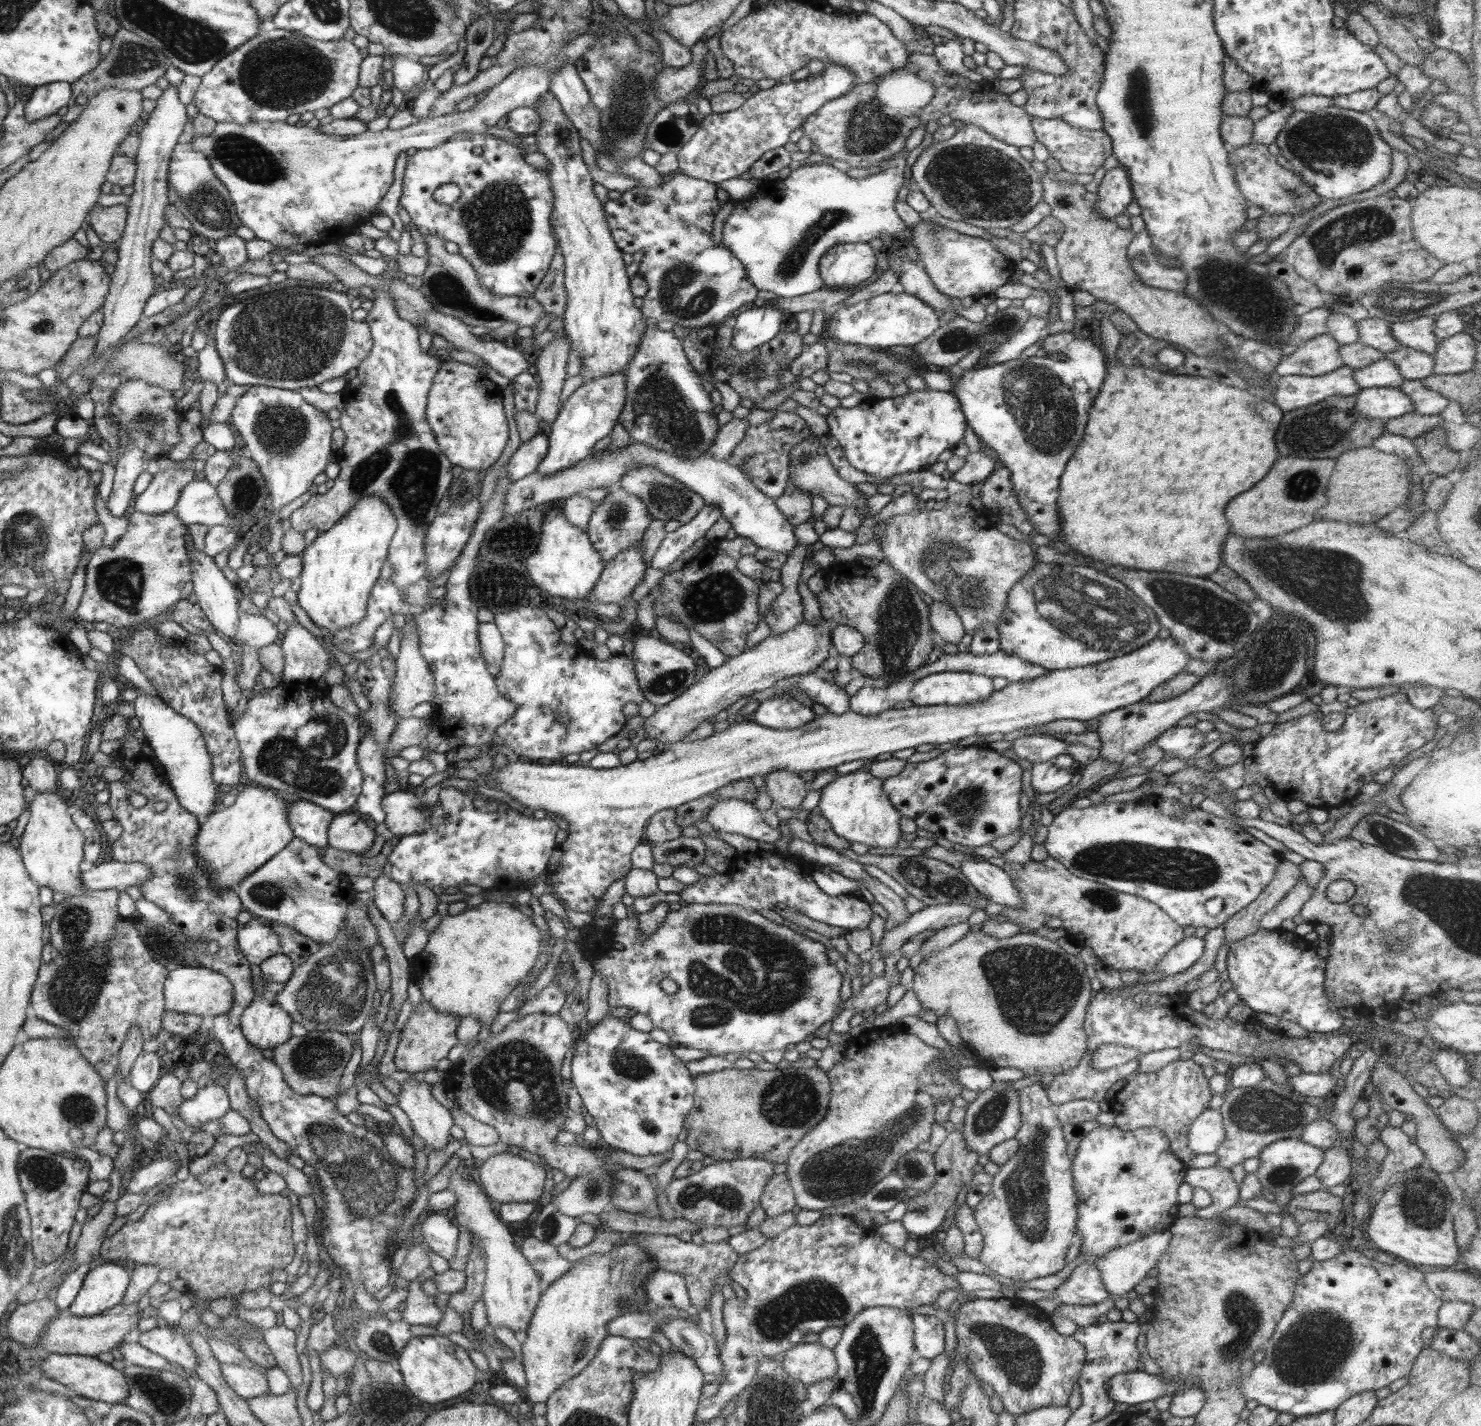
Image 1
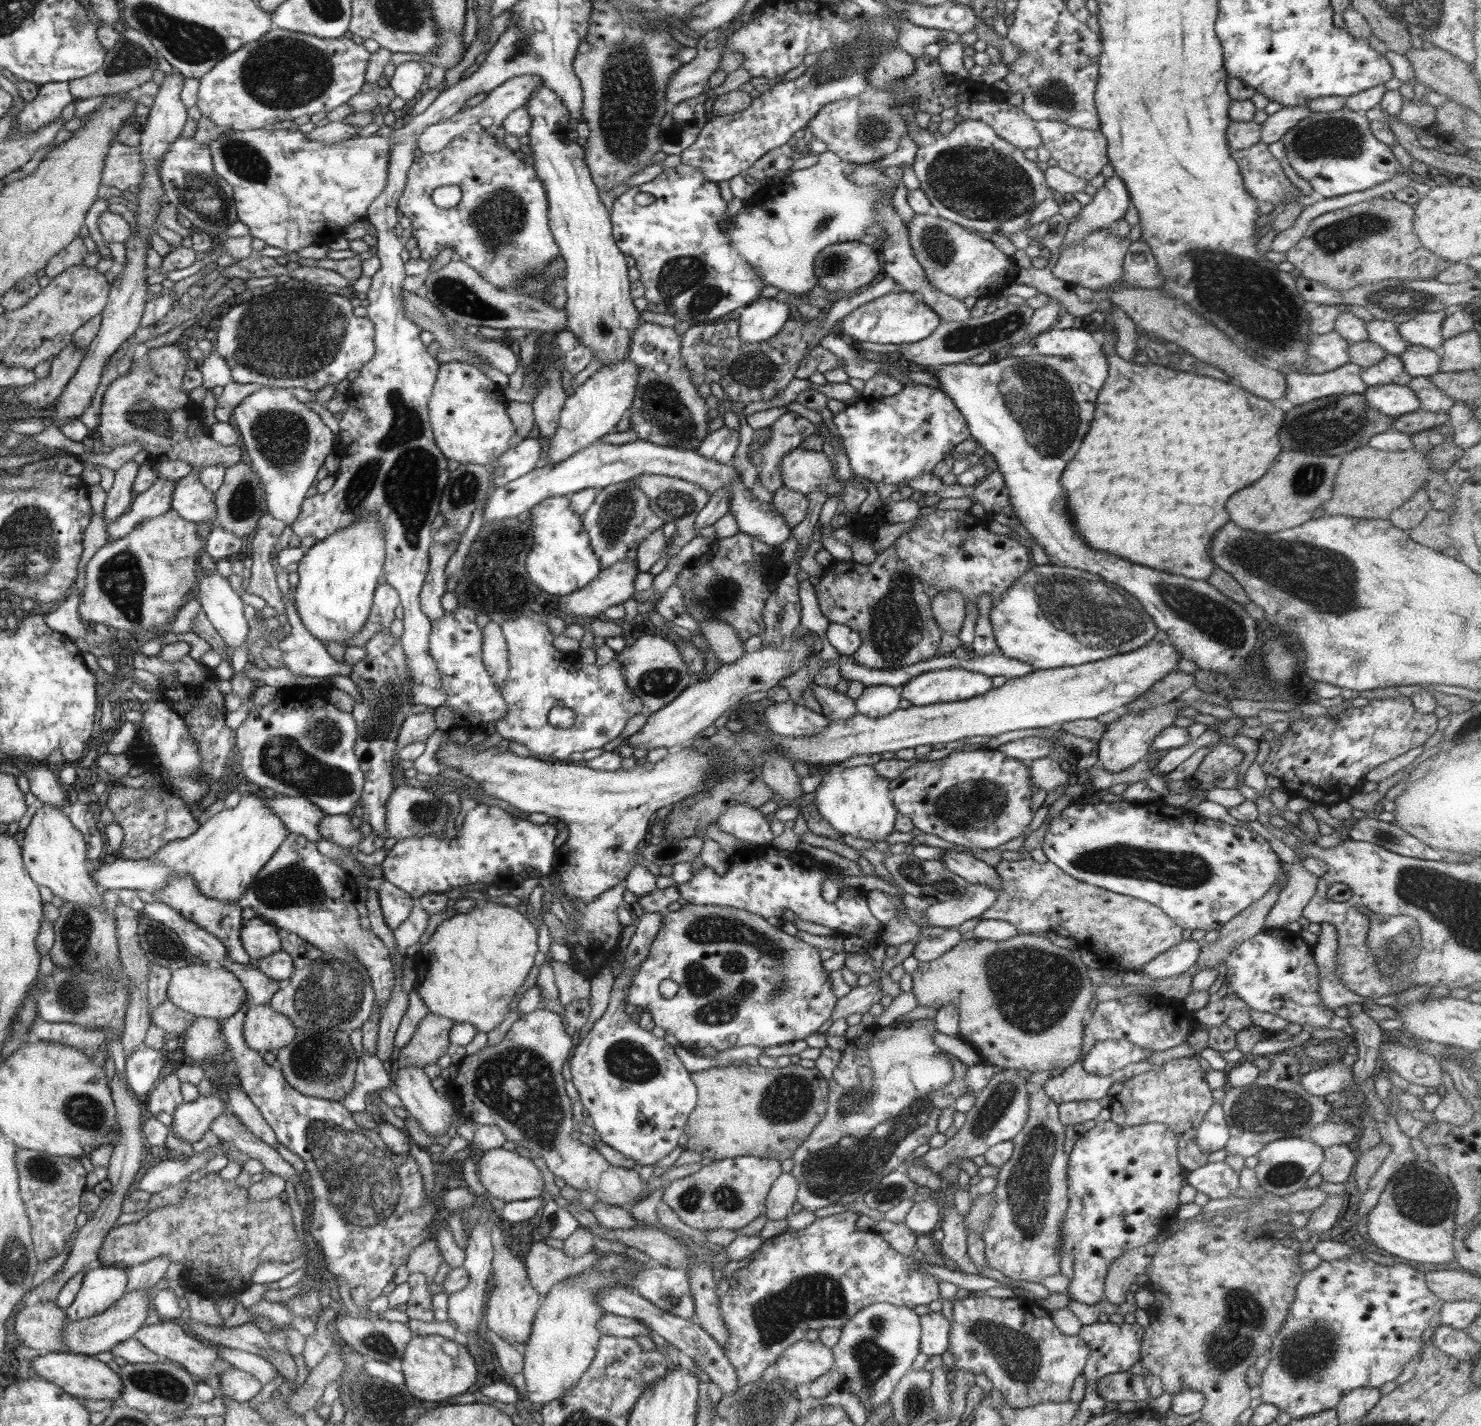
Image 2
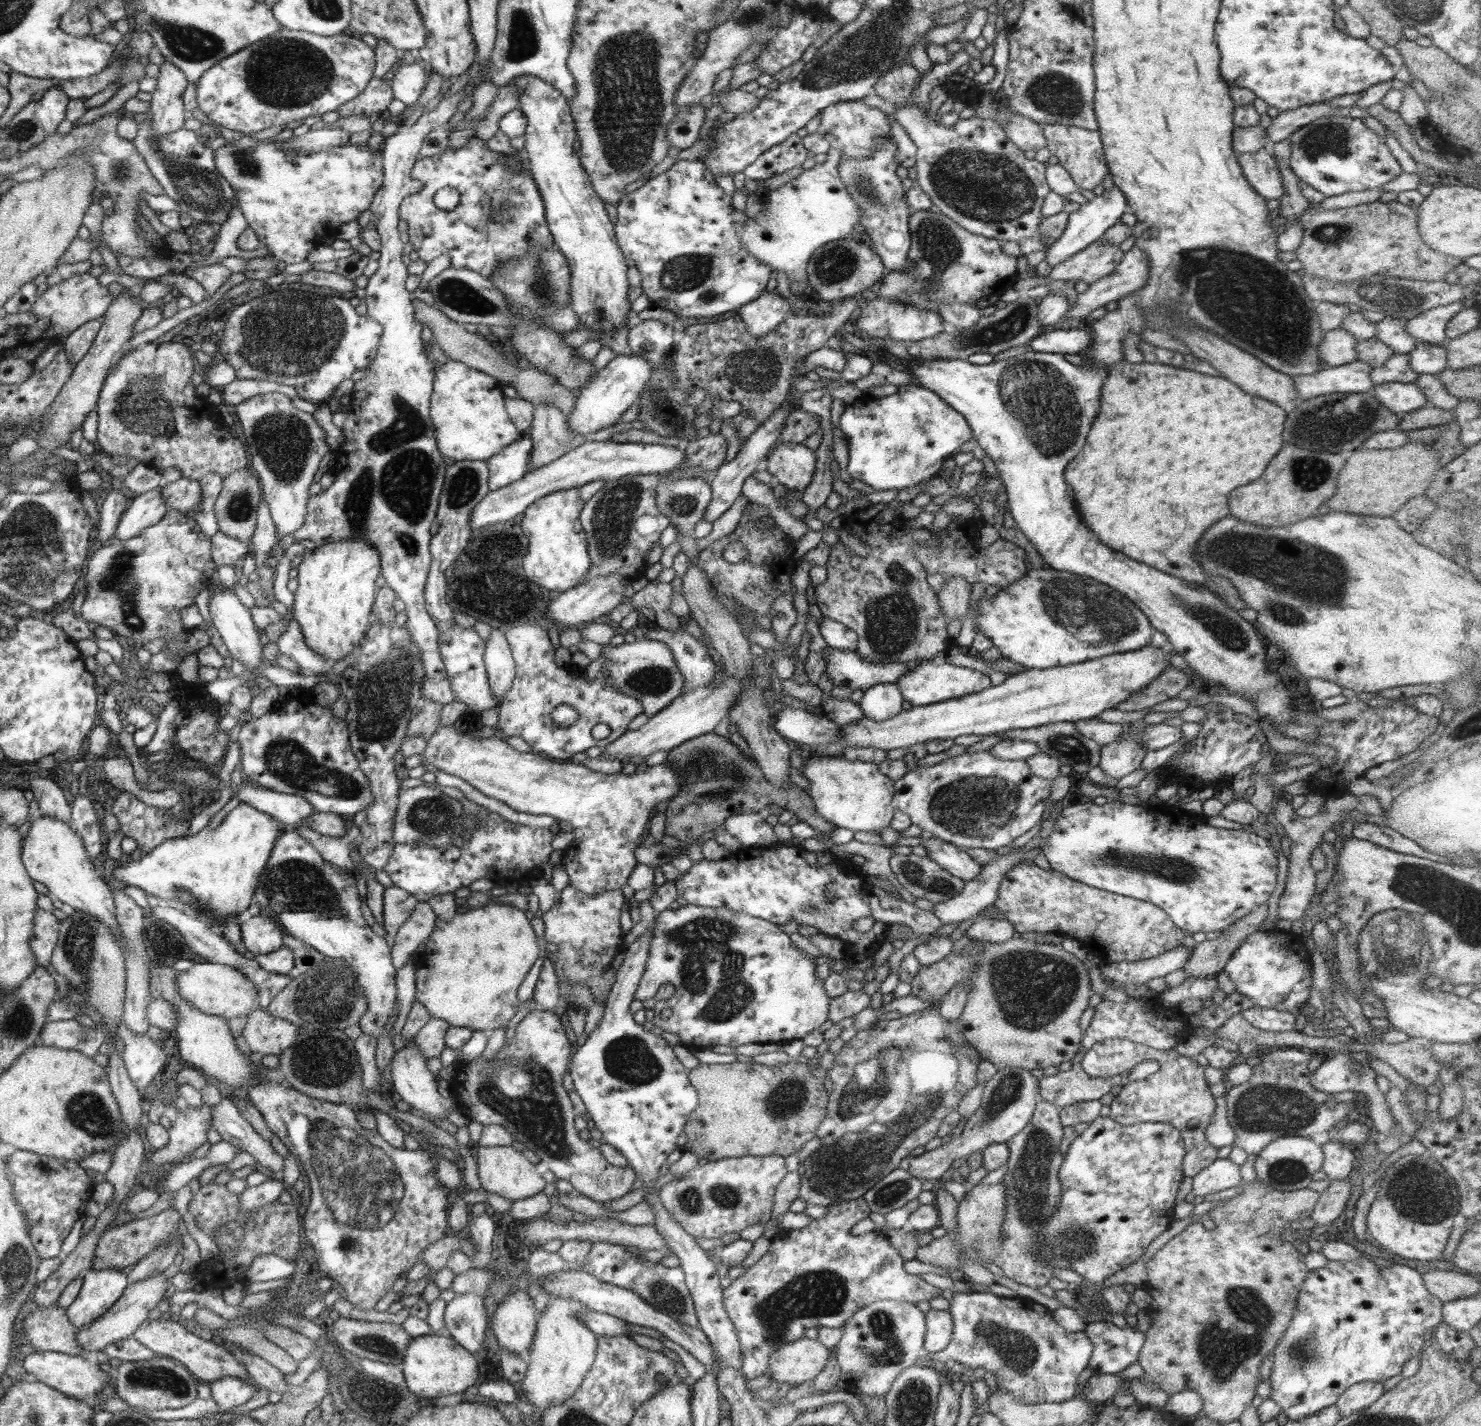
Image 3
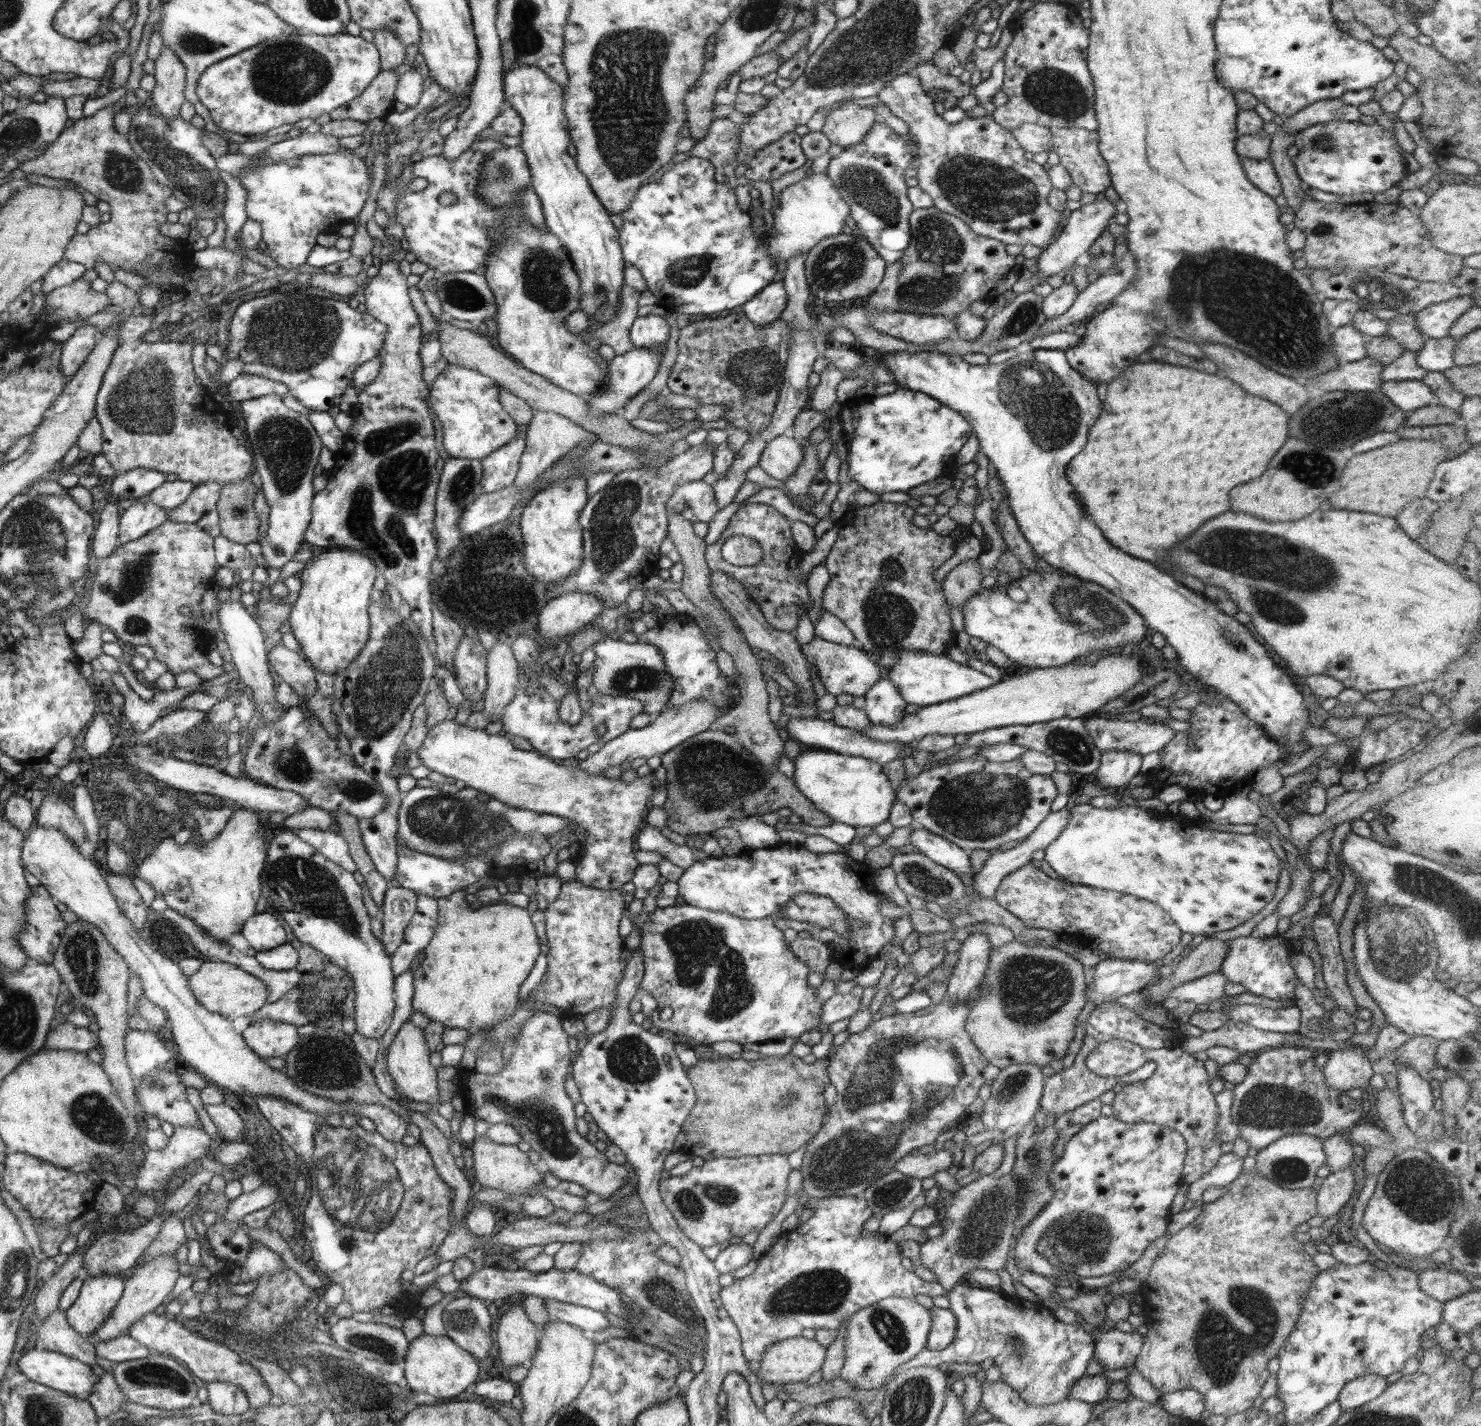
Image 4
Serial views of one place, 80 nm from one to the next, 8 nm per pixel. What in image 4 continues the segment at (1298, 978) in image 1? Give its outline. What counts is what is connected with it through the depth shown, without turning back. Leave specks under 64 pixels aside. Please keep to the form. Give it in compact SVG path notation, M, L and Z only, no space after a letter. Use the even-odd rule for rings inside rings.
M1240 936L1228 941L1228 952L1222 961L1220 971L1230 982L1242 984L1252 994L1295 1004L1295 987L1301 981L1290 965L1290 957L1294 952L1296 951L1293 950L1290 940L1279 938L1279 936L1269 938Z

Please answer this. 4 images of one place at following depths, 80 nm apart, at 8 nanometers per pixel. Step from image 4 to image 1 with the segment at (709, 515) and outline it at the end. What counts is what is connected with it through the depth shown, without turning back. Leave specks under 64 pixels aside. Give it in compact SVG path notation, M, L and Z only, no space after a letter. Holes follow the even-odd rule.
M632 467L630 471L624 473L618 486L624 487L630 494L635 494L638 498L643 499L647 503L647 510L651 511L651 515L658 520L668 522L671 520L680 520L681 524L690 522L705 505L705 500L700 493L693 491L691 487L687 487L681 483L679 479L672 478L660 471L659 468L648 467Z

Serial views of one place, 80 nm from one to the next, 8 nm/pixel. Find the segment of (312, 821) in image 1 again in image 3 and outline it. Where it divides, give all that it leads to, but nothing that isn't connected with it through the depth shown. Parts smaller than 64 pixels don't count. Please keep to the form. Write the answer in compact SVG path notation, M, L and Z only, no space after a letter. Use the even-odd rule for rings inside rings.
M248 780L242 782L237 792L240 804L246 803L278 819L287 830L304 828L304 822L308 820L308 816L316 812L304 798L262 788Z

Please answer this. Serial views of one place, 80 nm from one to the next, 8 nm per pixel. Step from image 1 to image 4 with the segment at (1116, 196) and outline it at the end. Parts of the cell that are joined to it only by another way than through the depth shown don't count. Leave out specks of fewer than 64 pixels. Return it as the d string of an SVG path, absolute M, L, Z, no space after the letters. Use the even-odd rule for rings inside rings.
M1105 198L1103 200L1095 200L1092 203L1082 205L1080 209L1072 211L1070 217L1063 223L1062 230L1054 238L1054 241L1048 248L1037 256L1038 273L1037 277L1041 282L1045 282L1047 276L1061 274L1063 270L1070 268L1077 261L1088 255L1090 246L1094 244L1094 240L1104 232L1108 223L1114 221L1114 215L1117 213L1117 204Z

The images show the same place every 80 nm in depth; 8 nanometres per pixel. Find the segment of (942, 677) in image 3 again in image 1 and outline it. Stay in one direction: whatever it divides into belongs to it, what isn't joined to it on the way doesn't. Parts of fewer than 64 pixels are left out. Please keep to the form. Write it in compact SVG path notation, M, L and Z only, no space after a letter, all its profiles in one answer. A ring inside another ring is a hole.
M944 671L918 679L908 692L914 705L967 705L985 701L995 690L992 679L964 671Z

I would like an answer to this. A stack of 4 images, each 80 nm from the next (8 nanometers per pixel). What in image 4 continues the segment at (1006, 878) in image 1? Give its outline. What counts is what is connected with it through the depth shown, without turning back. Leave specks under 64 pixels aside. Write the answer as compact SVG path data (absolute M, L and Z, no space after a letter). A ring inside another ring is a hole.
M915 828L910 834L908 844L914 845L921 854L956 874L973 875L969 852L956 846L950 840L946 840L946 838L922 828Z

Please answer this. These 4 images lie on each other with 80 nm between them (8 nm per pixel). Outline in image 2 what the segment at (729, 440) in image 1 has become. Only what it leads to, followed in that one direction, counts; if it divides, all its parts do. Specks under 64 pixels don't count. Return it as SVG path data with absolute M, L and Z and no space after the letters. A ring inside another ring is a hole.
M724 426L708 433L695 449L696 453L704 459L732 466L739 442L739 431L733 431Z

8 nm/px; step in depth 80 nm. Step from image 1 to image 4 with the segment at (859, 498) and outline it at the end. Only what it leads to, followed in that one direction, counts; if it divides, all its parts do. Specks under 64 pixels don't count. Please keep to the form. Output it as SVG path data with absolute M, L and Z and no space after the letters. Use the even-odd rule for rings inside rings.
M787 434L774 437L762 450L758 466L772 478L786 482L804 460L802 441Z

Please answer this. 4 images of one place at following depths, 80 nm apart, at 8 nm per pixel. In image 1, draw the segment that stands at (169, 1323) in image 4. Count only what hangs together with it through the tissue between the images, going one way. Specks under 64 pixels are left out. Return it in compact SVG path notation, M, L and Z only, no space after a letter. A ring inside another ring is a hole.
M168 1326L148 1328L148 1332L141 1332L138 1343L154 1354L168 1360L171 1364L181 1366L195 1376L198 1365L196 1352L190 1348L188 1338L182 1330Z

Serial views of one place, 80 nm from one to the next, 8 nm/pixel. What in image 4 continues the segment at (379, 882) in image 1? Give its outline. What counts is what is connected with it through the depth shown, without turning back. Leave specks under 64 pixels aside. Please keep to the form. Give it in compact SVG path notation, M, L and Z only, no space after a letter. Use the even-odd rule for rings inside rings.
M400 887L386 889L380 913L382 914L382 944L388 955L394 955L405 940L404 931L418 912L418 895L415 891Z

